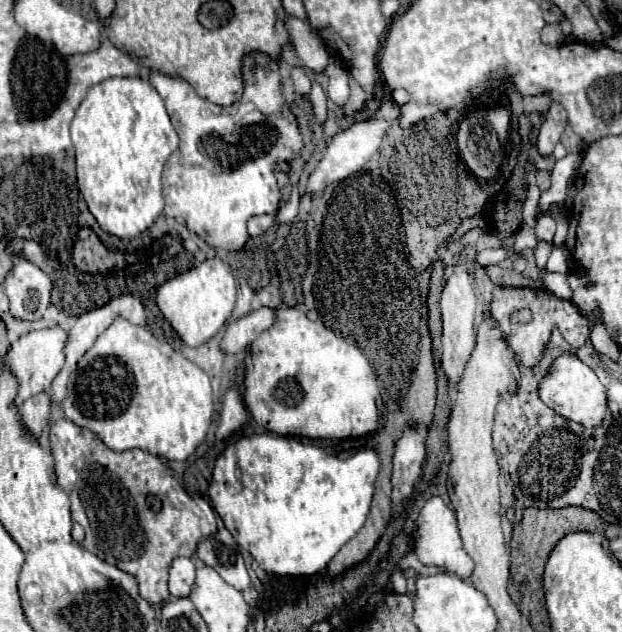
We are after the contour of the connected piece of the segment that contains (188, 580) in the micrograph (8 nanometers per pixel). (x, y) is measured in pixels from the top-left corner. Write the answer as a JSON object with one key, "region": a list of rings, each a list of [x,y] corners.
{"region":[[[178,557],[170,567],[170,595],[172,597],[188,597],[190,587],[194,585],[194,563],[188,557]]]}

